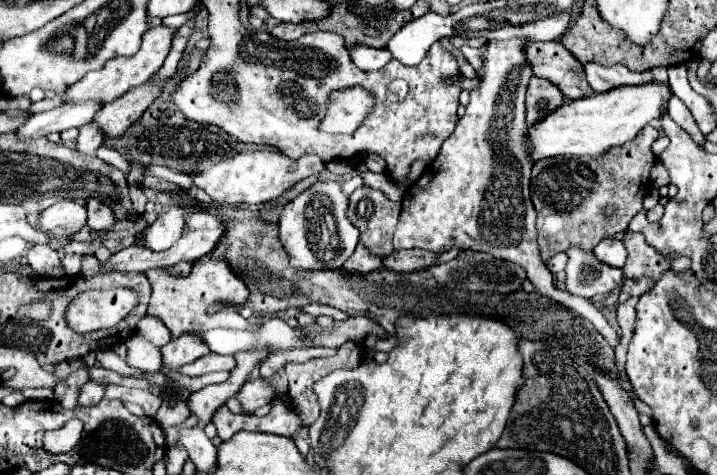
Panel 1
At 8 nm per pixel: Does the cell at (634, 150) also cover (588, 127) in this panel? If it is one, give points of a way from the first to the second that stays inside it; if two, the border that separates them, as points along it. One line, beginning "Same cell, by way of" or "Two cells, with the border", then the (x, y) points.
Two cells, with the border (533, 163), (556, 156), (600, 157), (610, 148), (633, 140), (634, 136), (644, 126), (650, 125)

